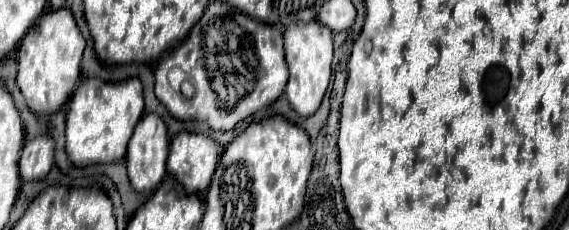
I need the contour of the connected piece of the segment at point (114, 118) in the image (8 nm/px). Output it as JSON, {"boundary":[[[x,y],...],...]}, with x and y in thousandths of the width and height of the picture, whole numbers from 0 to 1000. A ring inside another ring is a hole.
{"boundary":[[[149,339],[128,400],[118,470],[114,661],[135,730],[163,713],[202,713],[220,687],[223,617],[251,504],[251,374],[241,339],[213,365],[188,365],[174,339]]]}

